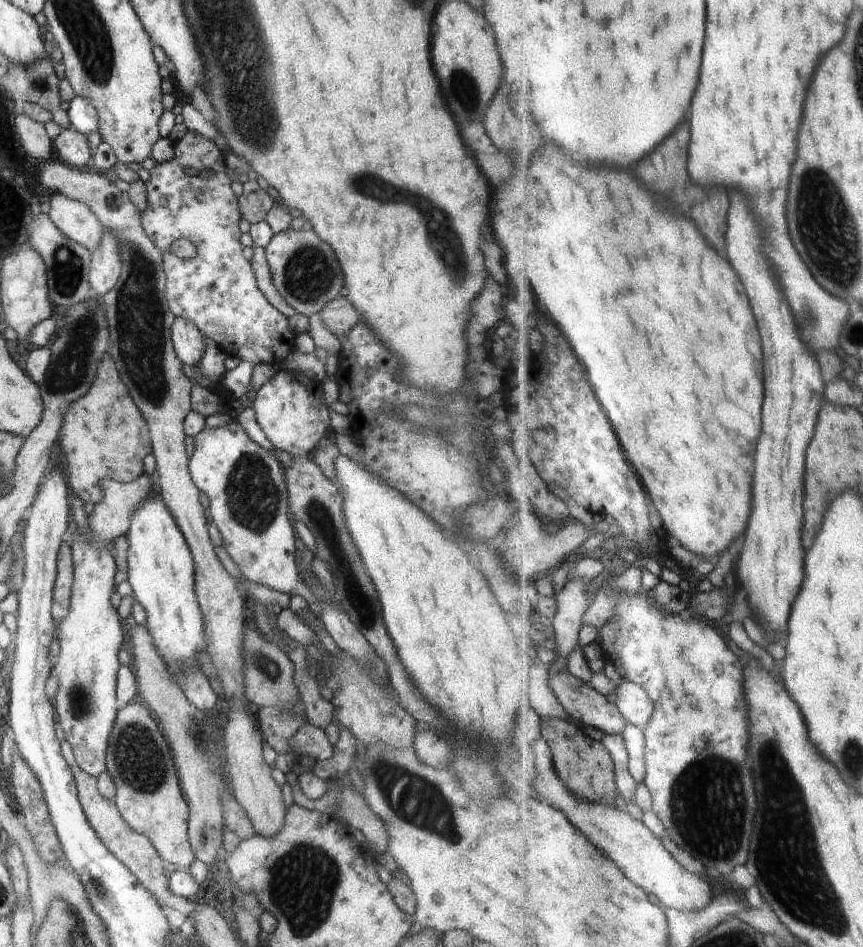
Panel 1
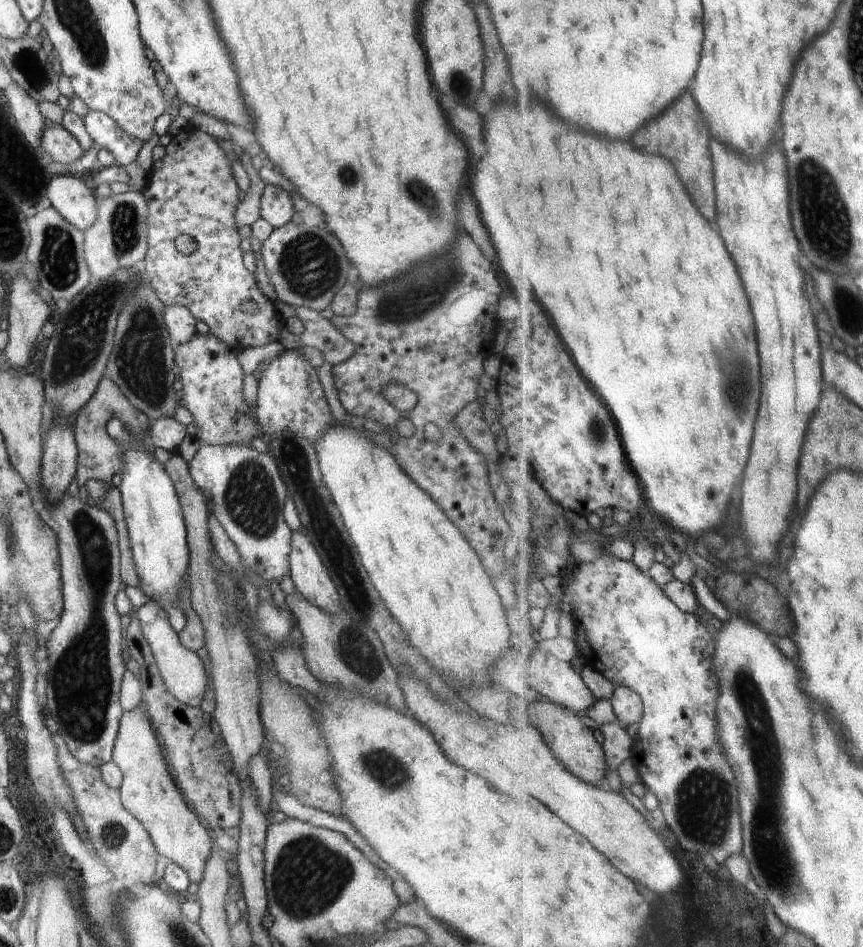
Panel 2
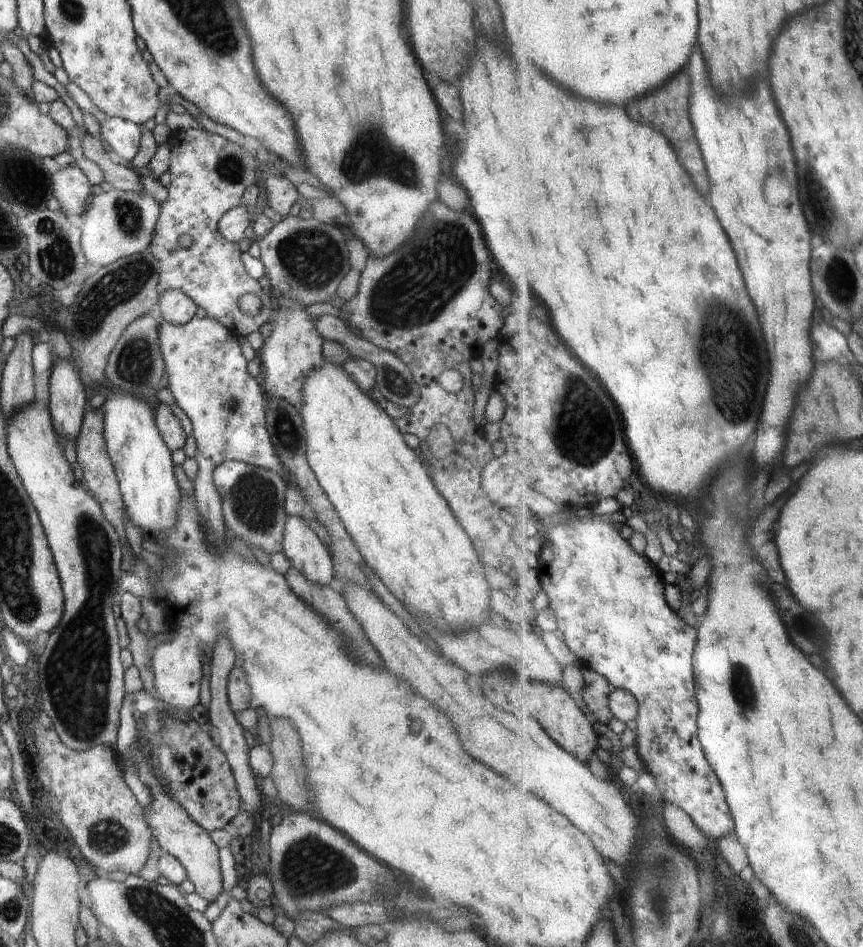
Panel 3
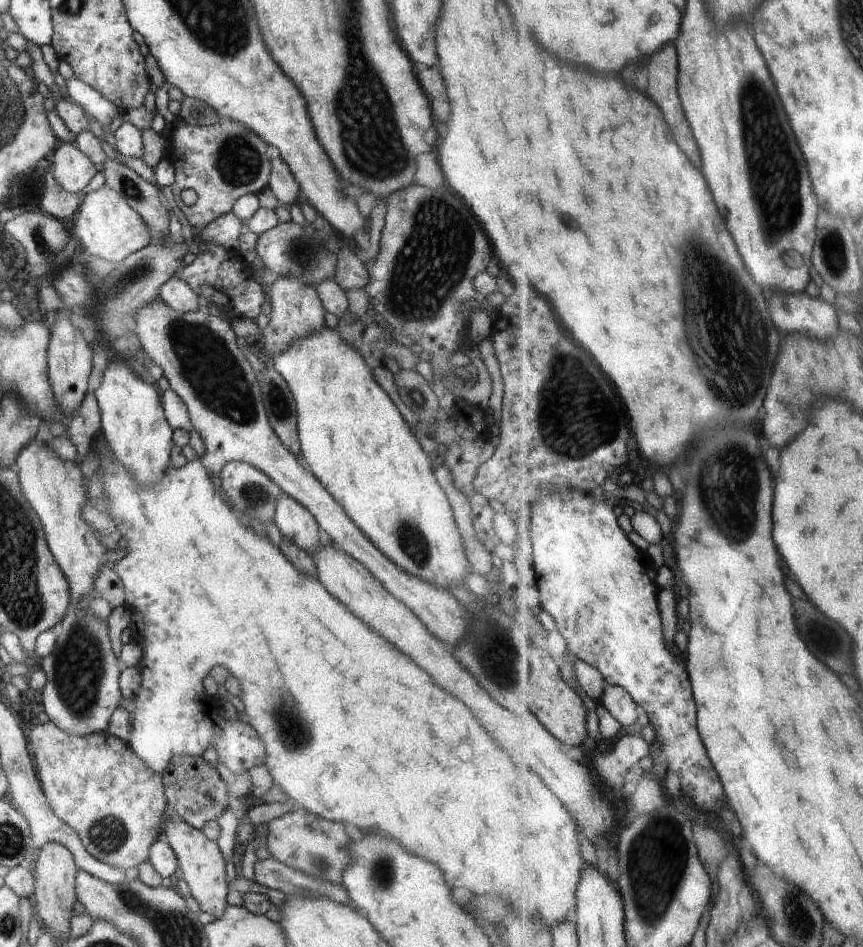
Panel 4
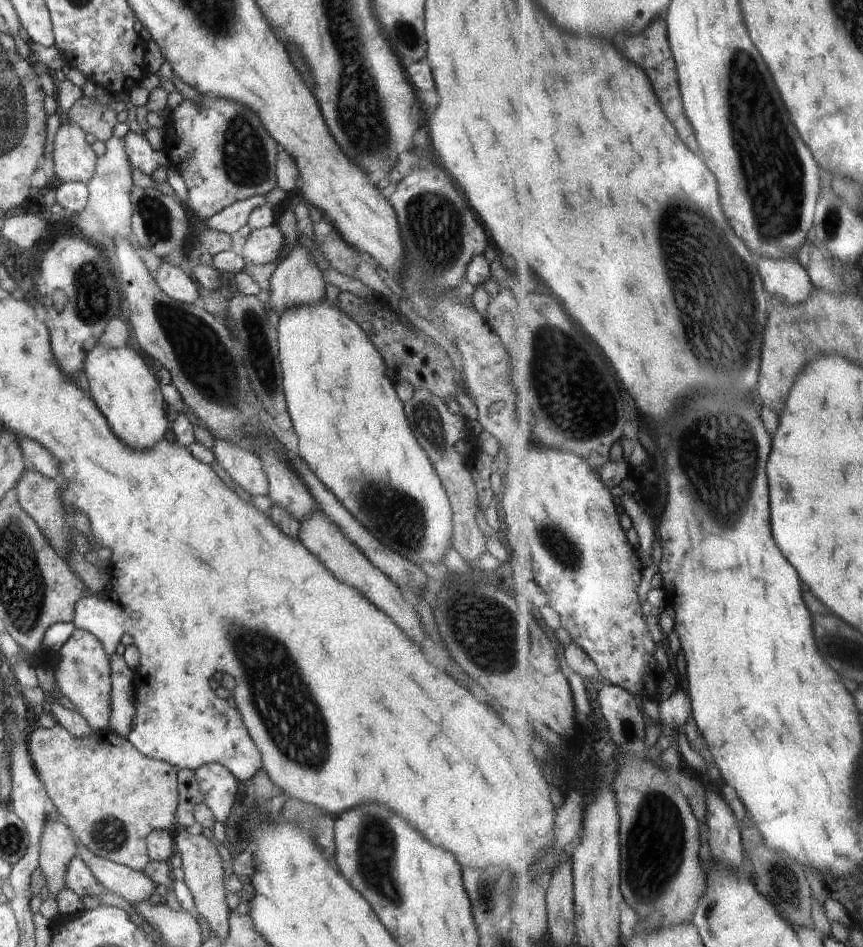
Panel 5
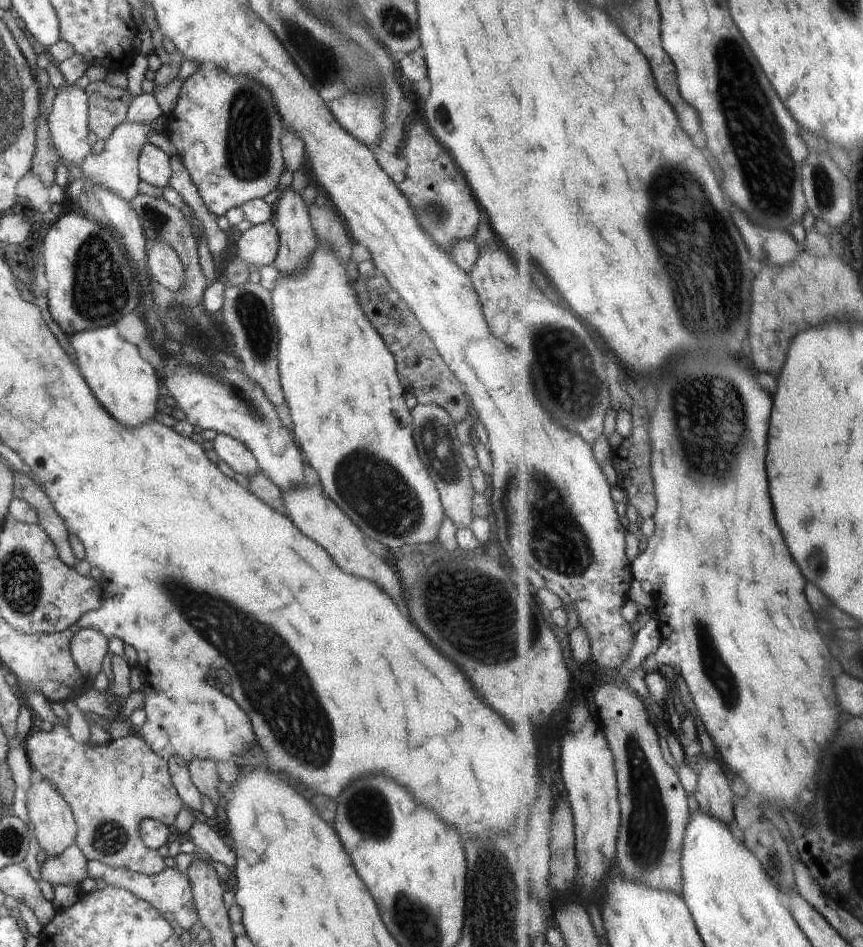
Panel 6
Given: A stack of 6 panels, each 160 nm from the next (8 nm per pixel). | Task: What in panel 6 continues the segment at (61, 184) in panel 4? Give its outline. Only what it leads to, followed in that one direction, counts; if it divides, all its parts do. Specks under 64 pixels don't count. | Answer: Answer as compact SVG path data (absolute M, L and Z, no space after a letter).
M64 81L57 90L54 98L52 112L48 116L48 126L52 142L56 147L56 152L64 164L76 164L81 166L81 162L91 156L91 146L88 145L89 132L89 100L85 90L77 88L75 84L68 87Z

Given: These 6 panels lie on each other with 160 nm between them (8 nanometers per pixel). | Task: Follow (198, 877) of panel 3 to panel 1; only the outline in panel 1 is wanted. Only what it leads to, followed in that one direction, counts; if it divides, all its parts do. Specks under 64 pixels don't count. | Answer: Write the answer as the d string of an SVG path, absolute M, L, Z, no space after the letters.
M145 704L121 705L108 739L106 771L116 785L114 802L122 820L146 836L166 863L188 869L196 859L188 836L189 806L179 785L171 748L158 725Z

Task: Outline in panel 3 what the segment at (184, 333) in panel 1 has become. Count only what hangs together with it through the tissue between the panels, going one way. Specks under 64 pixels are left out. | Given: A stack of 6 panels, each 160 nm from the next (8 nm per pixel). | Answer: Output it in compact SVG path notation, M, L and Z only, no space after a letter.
M179 290L166 291L159 297L155 312L170 324L183 325L195 317L197 304Z

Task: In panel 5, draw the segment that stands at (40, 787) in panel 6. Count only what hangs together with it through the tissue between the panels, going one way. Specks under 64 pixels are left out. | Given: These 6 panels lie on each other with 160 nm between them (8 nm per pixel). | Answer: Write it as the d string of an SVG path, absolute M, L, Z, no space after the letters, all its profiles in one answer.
M62 818L48 819L39 842L38 868L43 872L45 886L49 894L56 897L67 887L66 871L69 862L77 855L76 842L72 830Z

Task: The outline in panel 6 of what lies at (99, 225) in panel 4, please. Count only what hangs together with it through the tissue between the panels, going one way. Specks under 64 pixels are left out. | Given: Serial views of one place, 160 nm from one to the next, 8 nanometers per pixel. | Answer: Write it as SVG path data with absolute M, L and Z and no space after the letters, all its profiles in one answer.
M165 118L156 120L151 125L141 125L124 121L118 125L111 134L111 137L105 141L105 149L96 156L88 156L81 162L81 168L90 183L103 186L110 189L120 198L130 202L136 195L140 194L139 184L141 181L139 175L139 156L143 146L148 142L148 134L159 129L164 131Z

